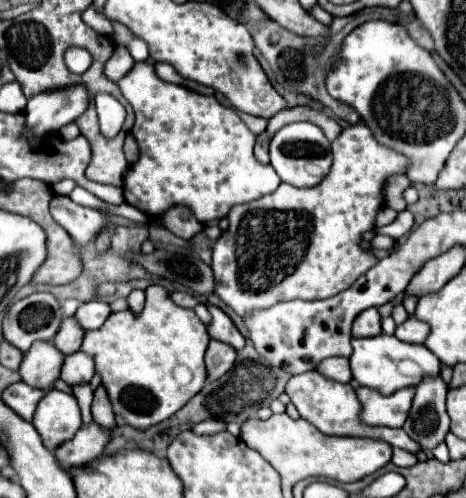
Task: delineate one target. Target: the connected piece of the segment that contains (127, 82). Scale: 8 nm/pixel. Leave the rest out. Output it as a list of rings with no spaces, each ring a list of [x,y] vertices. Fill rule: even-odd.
[[[136,62],[134,68],[118,80],[118,88],[134,108],[136,122],[132,136],[140,148],[138,160],[130,164],[124,178],[124,198],[150,218],[158,218],[174,206],[186,206],[192,210],[198,222],[206,224],[210,220],[224,218],[234,204],[258,200],[260,196],[272,194],[280,186],[276,170],[272,166],[260,164],[254,158],[252,148],[256,136],[246,128],[232,108],[218,104],[218,100],[212,96],[200,96],[182,86],[160,80],[152,62]]]

